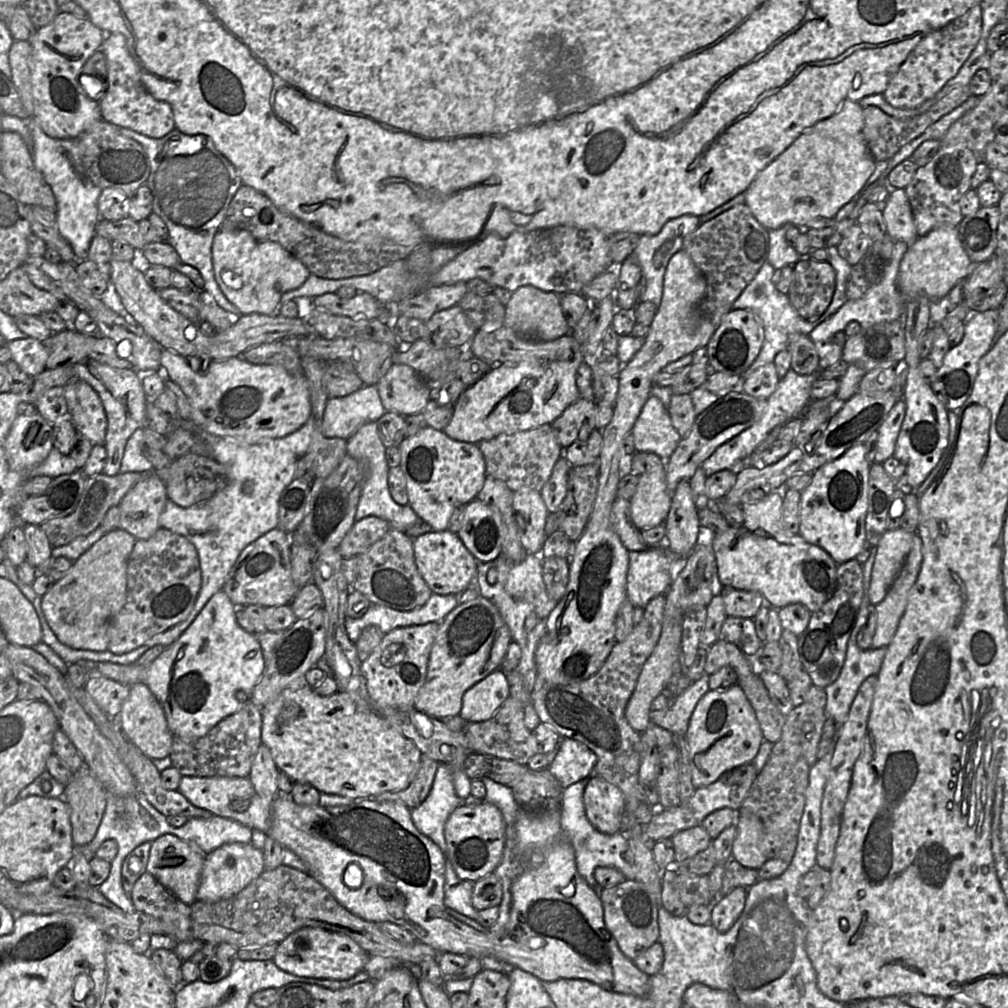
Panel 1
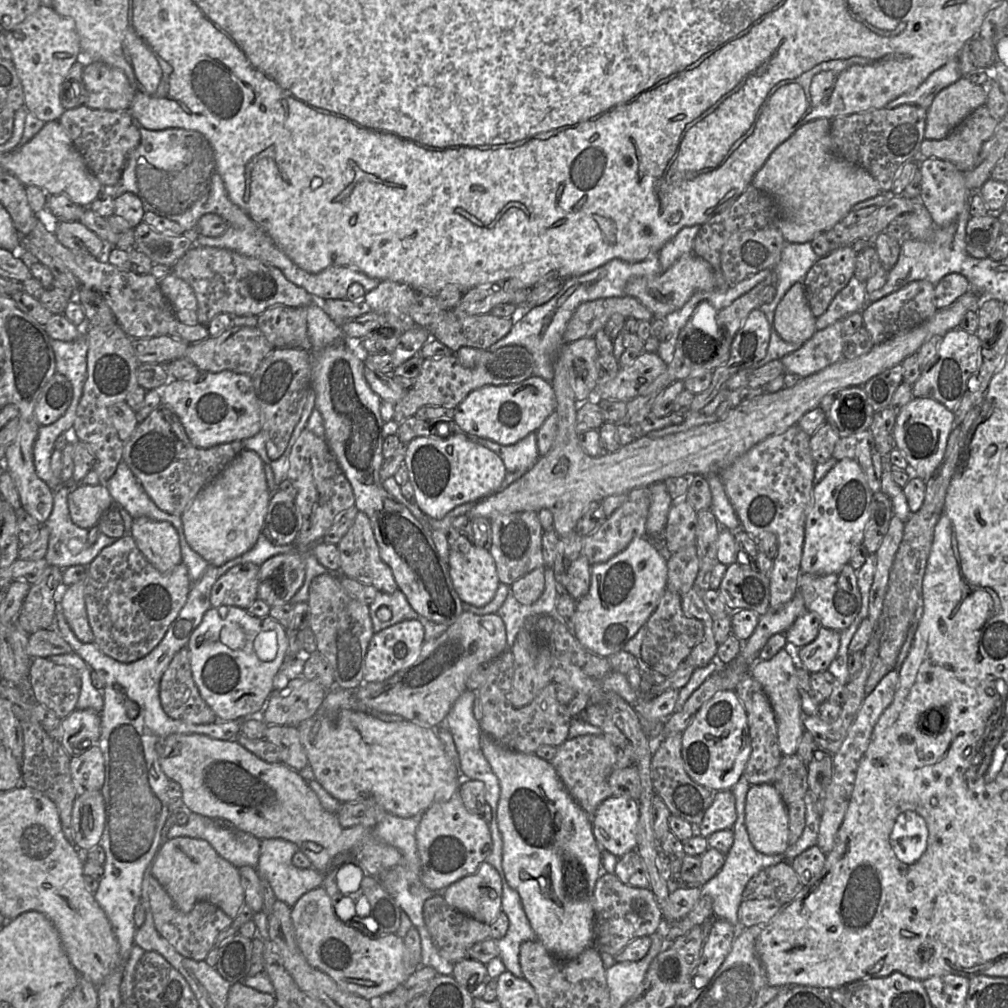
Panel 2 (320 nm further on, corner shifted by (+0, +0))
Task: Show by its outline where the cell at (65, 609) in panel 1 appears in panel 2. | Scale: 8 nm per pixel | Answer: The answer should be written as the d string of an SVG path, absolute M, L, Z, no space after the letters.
M86 573L85 578L80 580L79 582L68 586L65 590L62 590L58 597L58 604L62 614L65 617L69 627L75 634L75 636L83 643L92 643L94 642L94 635L92 633L92 629L88 622L86 604L84 599L86 586Z

